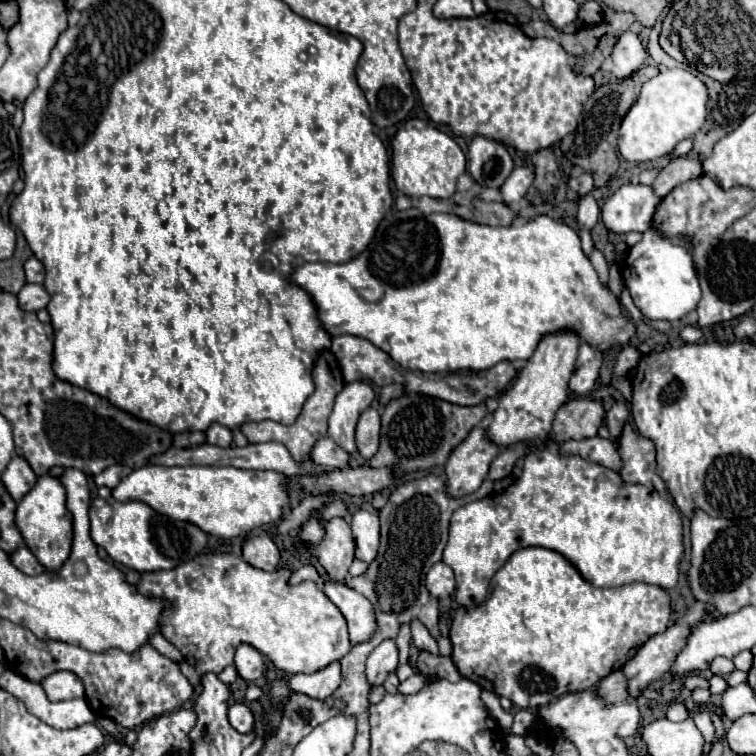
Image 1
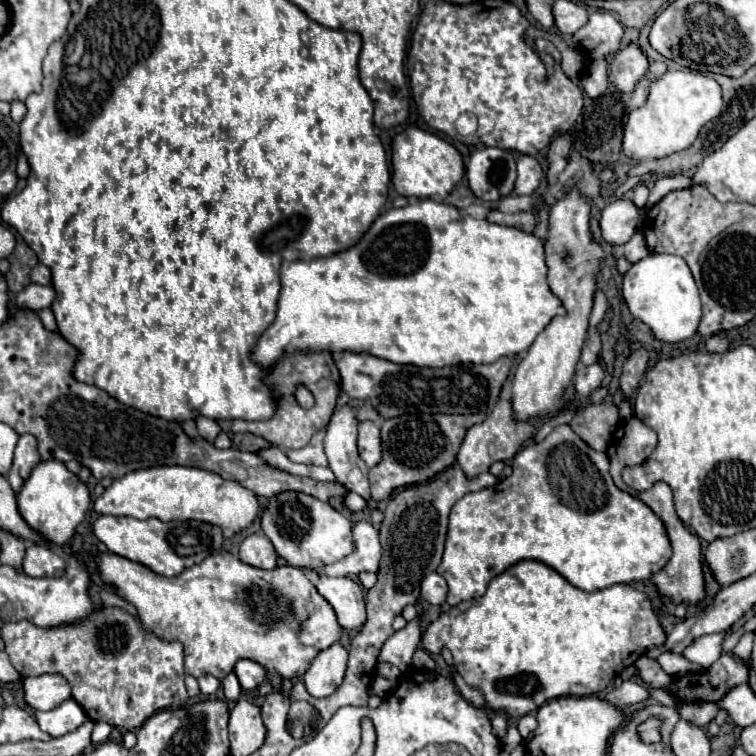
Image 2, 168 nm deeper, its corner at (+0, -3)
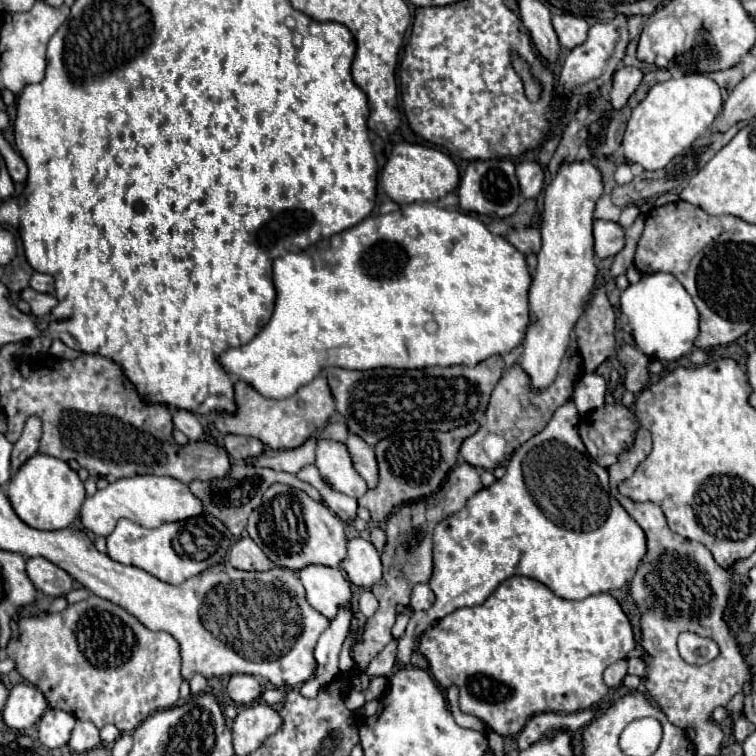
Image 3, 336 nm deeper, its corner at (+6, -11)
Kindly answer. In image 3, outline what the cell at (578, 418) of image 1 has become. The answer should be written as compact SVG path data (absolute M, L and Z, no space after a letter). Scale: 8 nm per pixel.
M624 405L602 407L594 413L580 417L578 431L580 439L586 445L590 457L602 467L616 463L620 451L632 445L632 435L640 427L634 419L634 413Z

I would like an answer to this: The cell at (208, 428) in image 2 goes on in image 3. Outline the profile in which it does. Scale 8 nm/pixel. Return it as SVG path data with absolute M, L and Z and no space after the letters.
M174 411L172 421L174 421L174 427L180 429L190 441L198 441L204 435L204 429L202 429L198 417L190 411Z

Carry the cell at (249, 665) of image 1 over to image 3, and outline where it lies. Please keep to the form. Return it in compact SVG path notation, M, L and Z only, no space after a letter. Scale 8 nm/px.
M232 675L228 681L228 695L236 705L250 705L260 693L262 689L254 675Z

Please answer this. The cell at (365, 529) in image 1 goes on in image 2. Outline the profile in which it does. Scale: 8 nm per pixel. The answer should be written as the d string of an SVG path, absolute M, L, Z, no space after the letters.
M358 521L352 527L354 533L354 551L332 565L326 565L320 573L322 575L358 575L362 571L378 571L382 549L378 541L378 531L368 521Z

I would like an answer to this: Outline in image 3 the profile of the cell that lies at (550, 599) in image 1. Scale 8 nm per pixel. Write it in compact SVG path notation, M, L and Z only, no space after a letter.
M512 577L496 587L496 591L476 607L462 607L446 615L420 637L418 651L428 659L430 671L440 687L458 685L460 709L476 715L498 735L518 735L524 723L544 711L576 713L588 709L608 693L602 673L608 665L626 659L636 647L630 619L620 603L608 595L598 593L582 601L566 601L556 597L546 585L528 579Z

